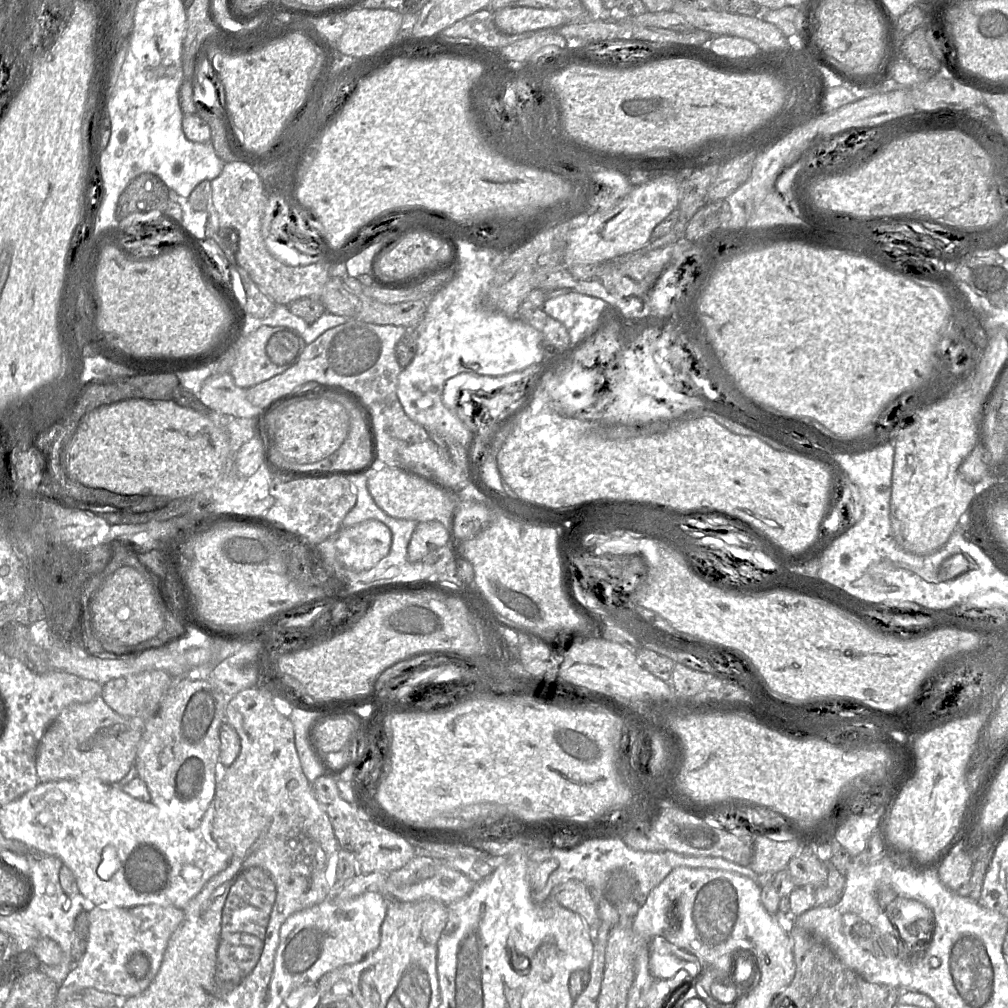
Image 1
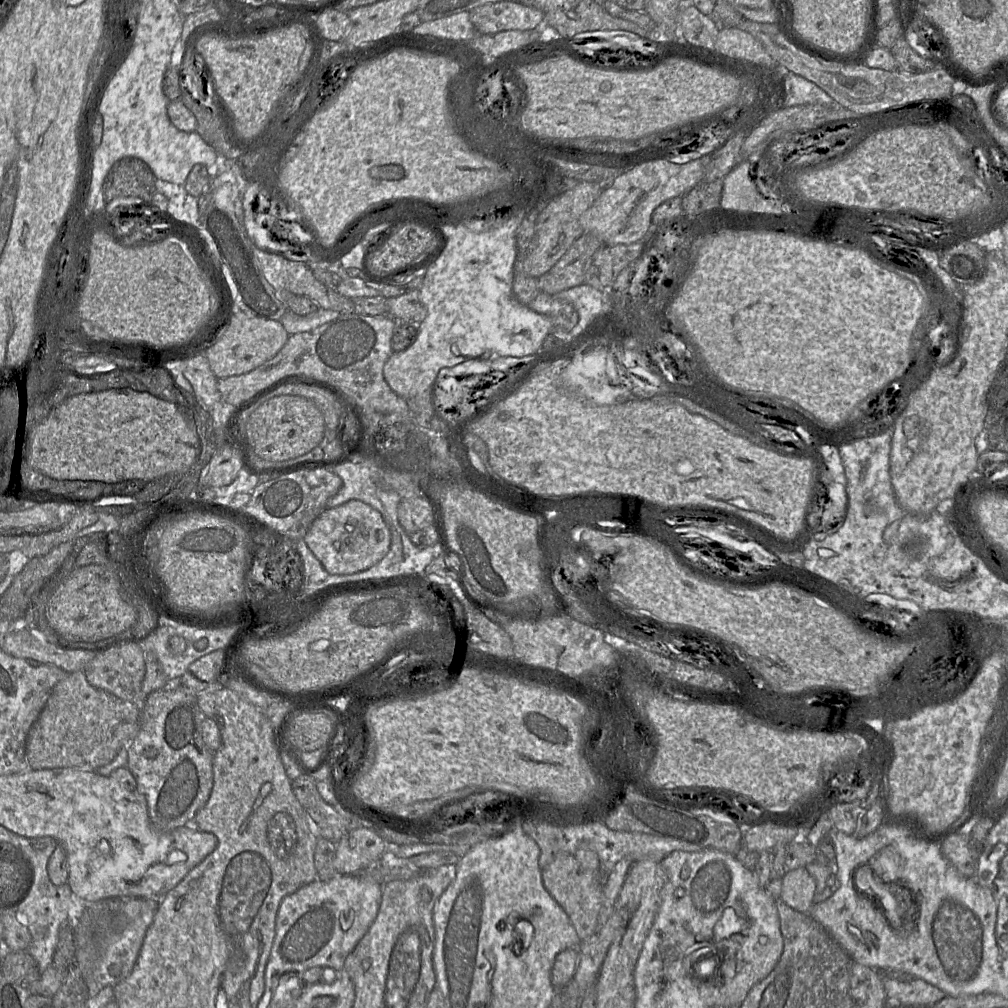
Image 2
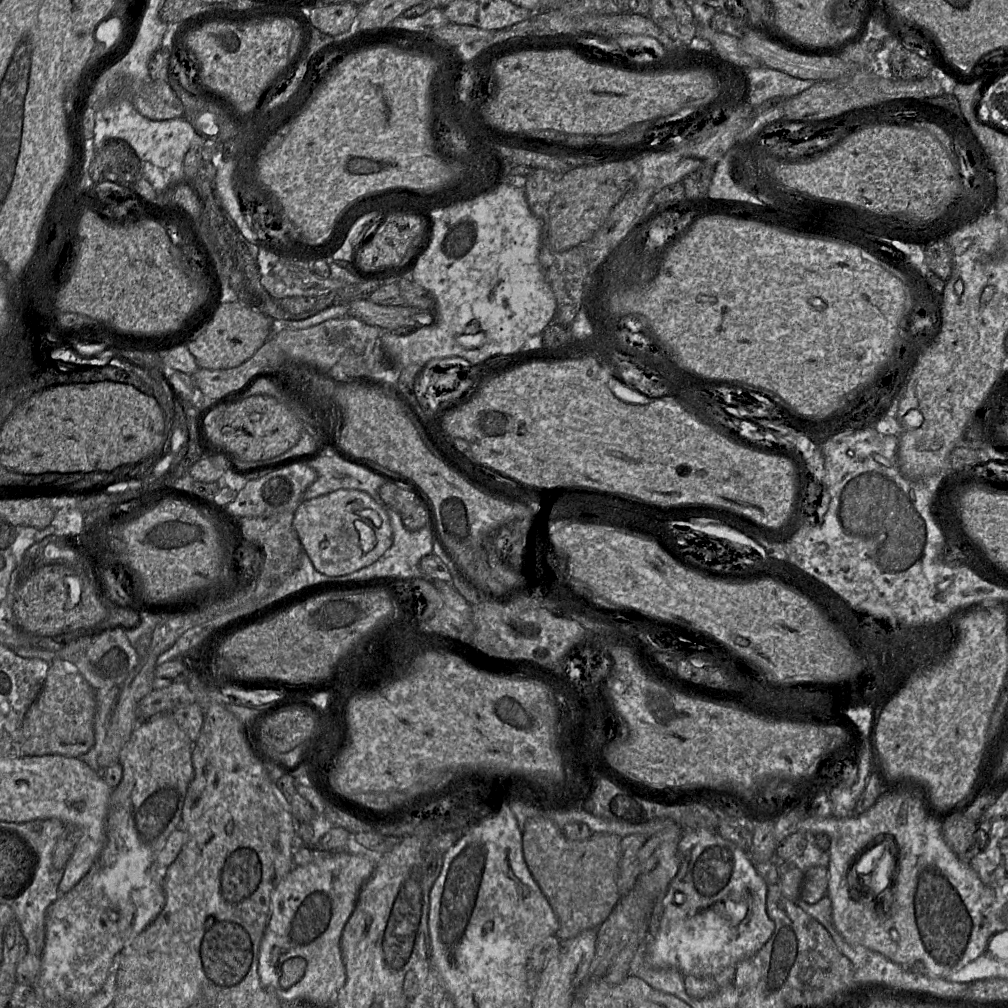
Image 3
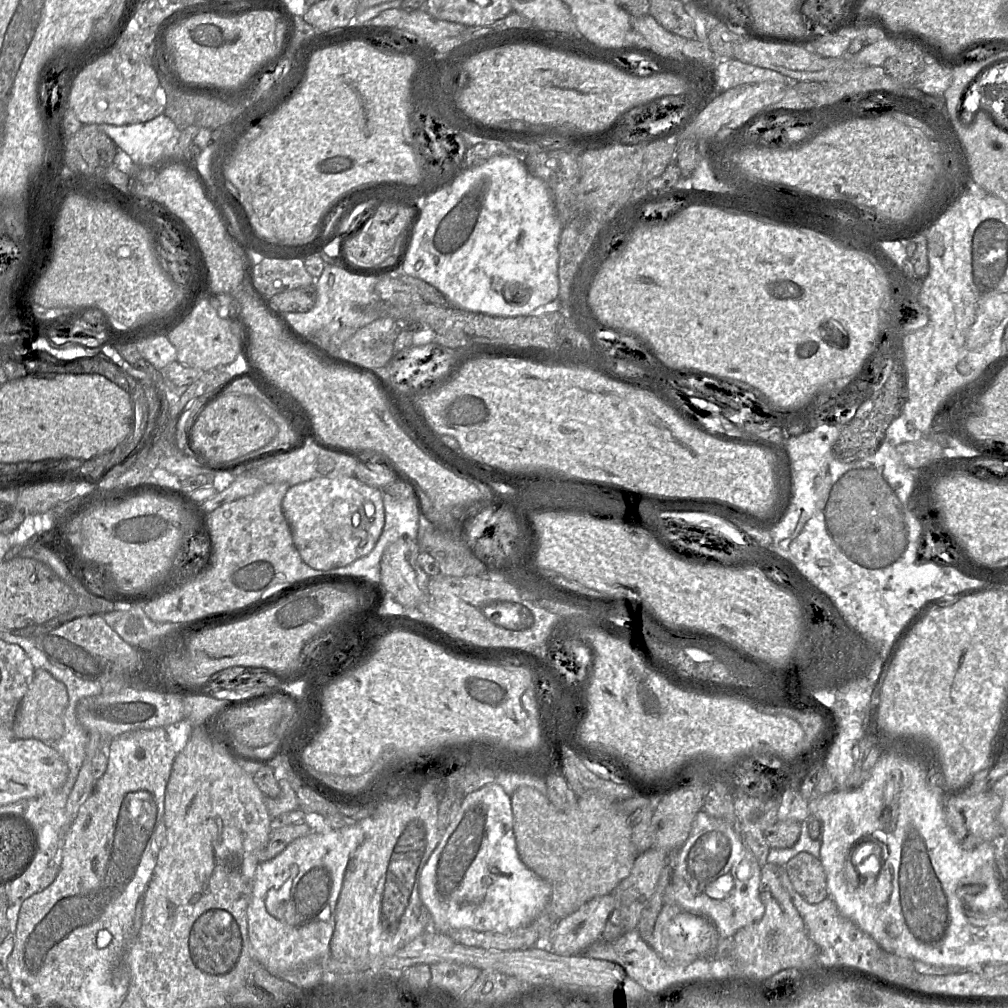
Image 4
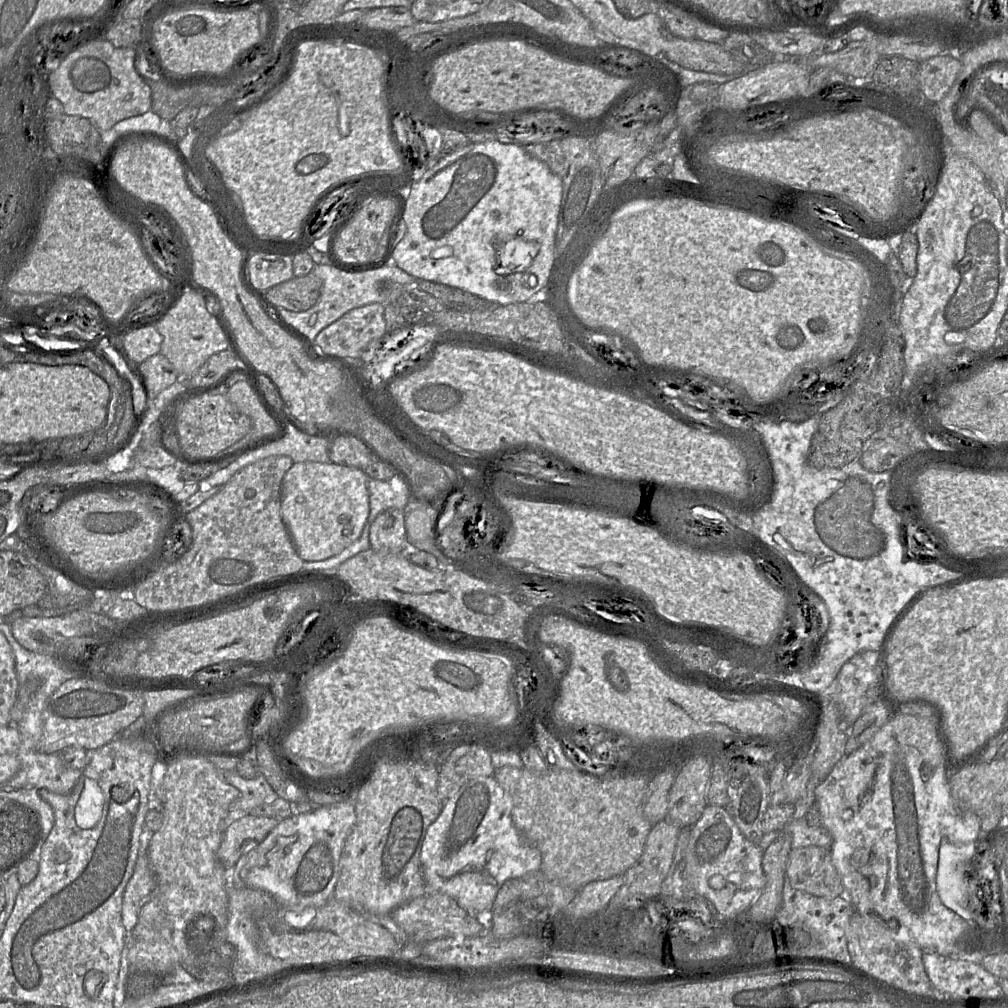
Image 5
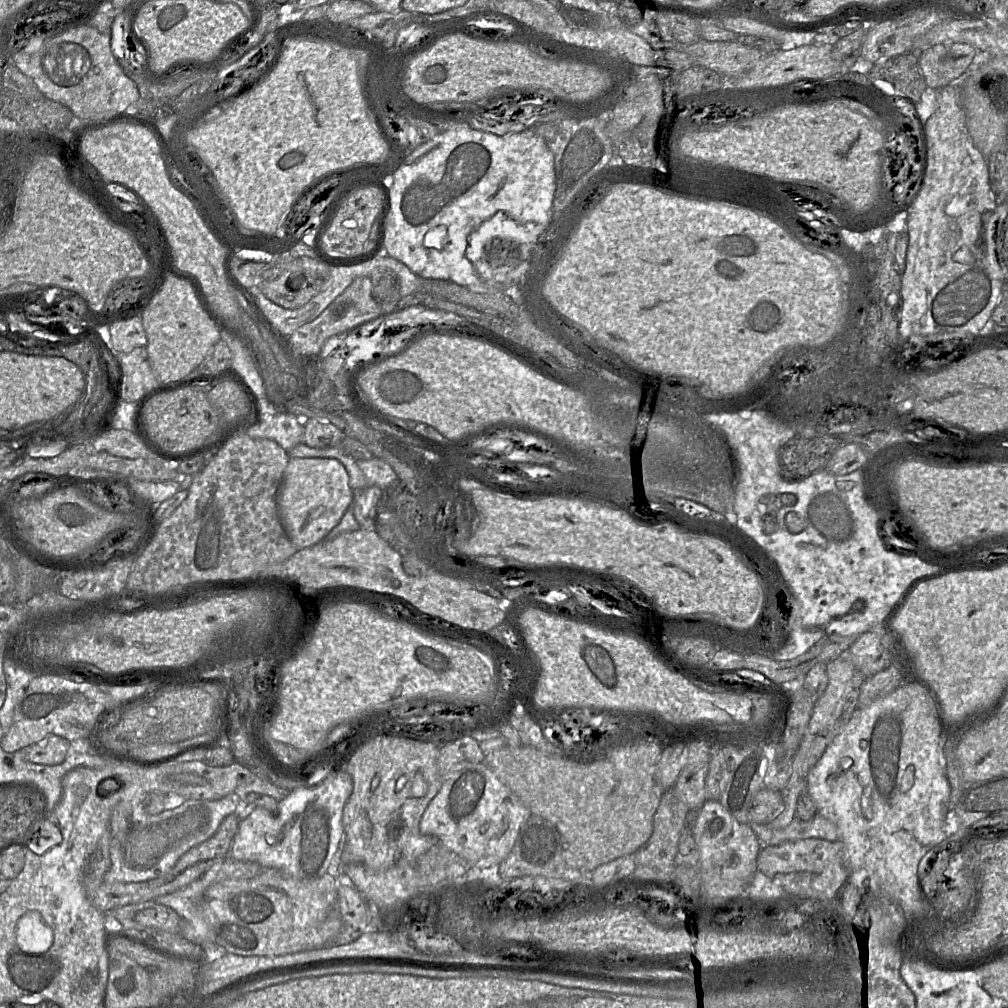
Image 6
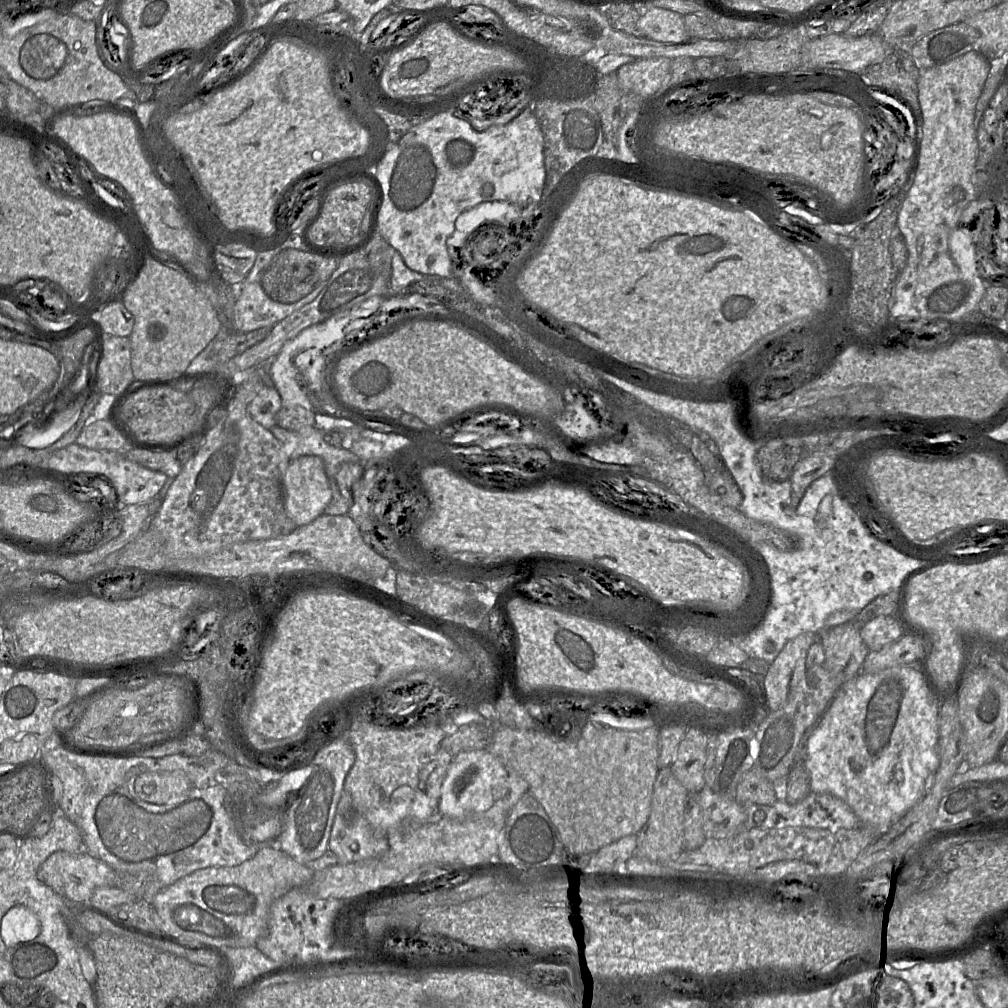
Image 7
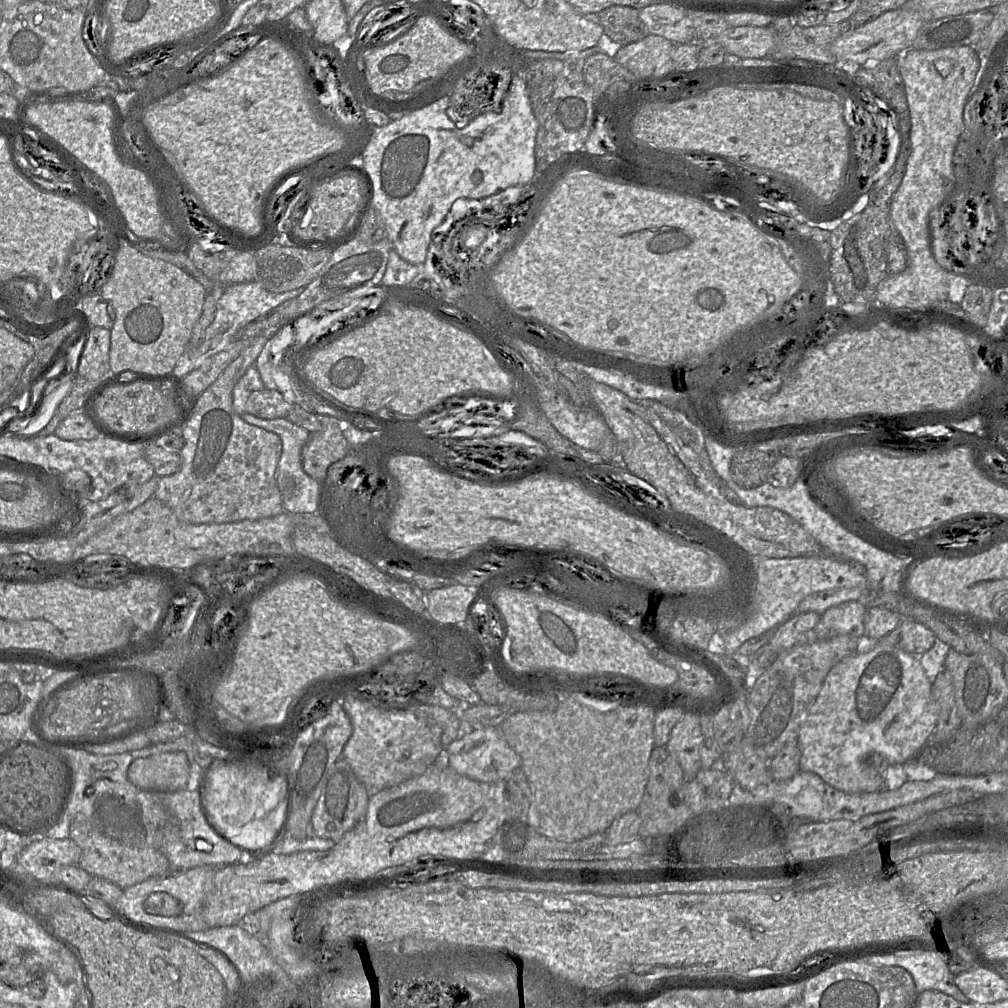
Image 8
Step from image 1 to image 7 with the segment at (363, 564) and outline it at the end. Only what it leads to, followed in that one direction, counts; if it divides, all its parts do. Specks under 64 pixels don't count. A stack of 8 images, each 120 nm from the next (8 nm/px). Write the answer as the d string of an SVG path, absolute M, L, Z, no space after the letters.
M304 455L289 463L282 479L282 499L287 514L296 527L307 525L322 515L331 498L332 491L322 458Z

